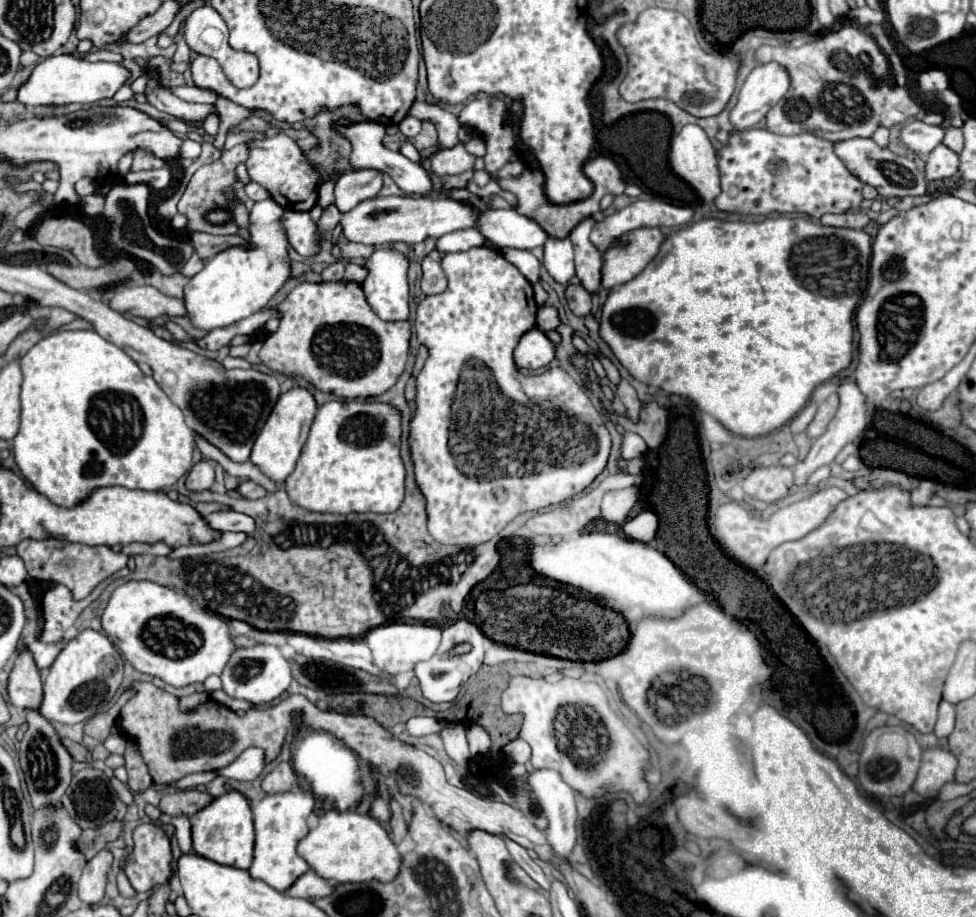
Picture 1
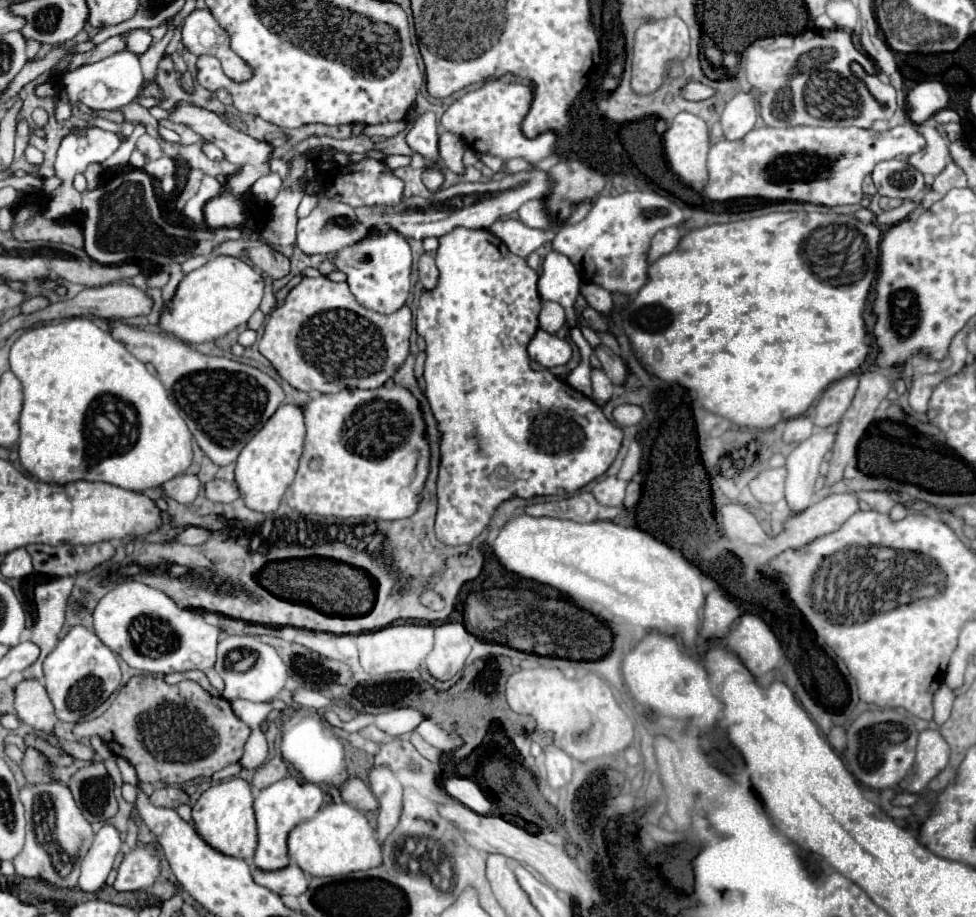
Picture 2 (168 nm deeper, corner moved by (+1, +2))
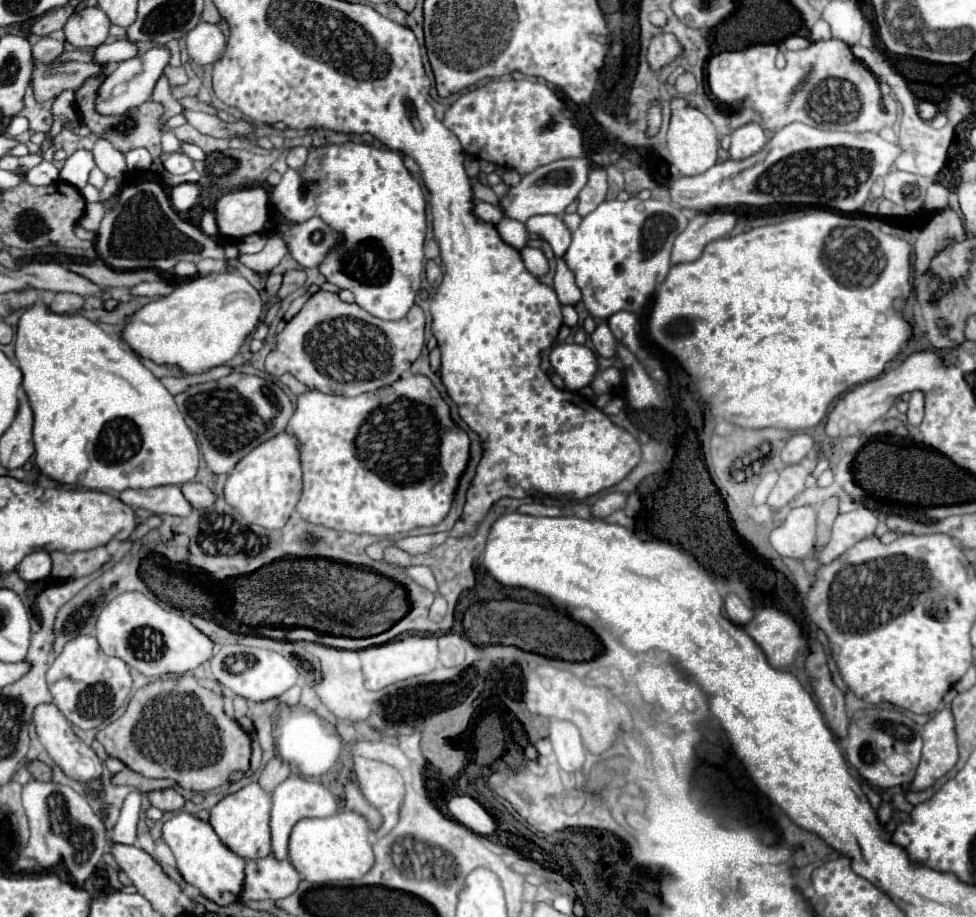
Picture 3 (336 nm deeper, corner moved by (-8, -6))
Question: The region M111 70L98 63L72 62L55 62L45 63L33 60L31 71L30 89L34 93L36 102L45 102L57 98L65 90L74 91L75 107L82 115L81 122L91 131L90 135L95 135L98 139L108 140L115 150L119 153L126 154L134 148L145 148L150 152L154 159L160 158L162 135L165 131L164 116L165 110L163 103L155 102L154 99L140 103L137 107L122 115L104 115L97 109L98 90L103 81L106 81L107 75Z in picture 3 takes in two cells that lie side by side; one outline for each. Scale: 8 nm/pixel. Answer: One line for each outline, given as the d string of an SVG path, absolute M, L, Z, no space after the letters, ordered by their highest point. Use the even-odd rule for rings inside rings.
M33 60L30 89L36 102L45 102L57 98L65 90L77 90L92 75L108 70L107 66L98 63L55 62L45 63Z
M111 70L100 71L100 74L92 75L87 78L79 89L74 90L75 107L82 115L81 122L91 131L90 135L95 135L98 139L108 140L115 150L126 154L134 148L145 148L150 152L154 159L160 158L162 135L165 131L164 116L165 110L163 103L155 102L154 99L140 103L137 107L122 115L104 115L97 109L98 90Z

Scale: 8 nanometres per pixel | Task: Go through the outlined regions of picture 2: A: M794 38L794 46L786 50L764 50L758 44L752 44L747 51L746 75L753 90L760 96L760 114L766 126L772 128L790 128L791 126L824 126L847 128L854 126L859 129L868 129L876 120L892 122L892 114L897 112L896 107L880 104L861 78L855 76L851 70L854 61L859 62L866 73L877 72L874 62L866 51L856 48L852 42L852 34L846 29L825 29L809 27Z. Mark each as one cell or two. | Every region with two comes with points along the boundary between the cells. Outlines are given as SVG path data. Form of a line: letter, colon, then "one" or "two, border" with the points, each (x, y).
A: one

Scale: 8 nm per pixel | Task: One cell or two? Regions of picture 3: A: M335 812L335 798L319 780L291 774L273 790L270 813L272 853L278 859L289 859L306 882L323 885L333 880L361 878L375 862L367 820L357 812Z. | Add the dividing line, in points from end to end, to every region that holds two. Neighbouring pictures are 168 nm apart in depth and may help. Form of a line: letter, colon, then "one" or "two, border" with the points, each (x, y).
A: two, border (334, 814), (323, 817), (302, 817), (292, 827), (288, 835), (288, 858)

